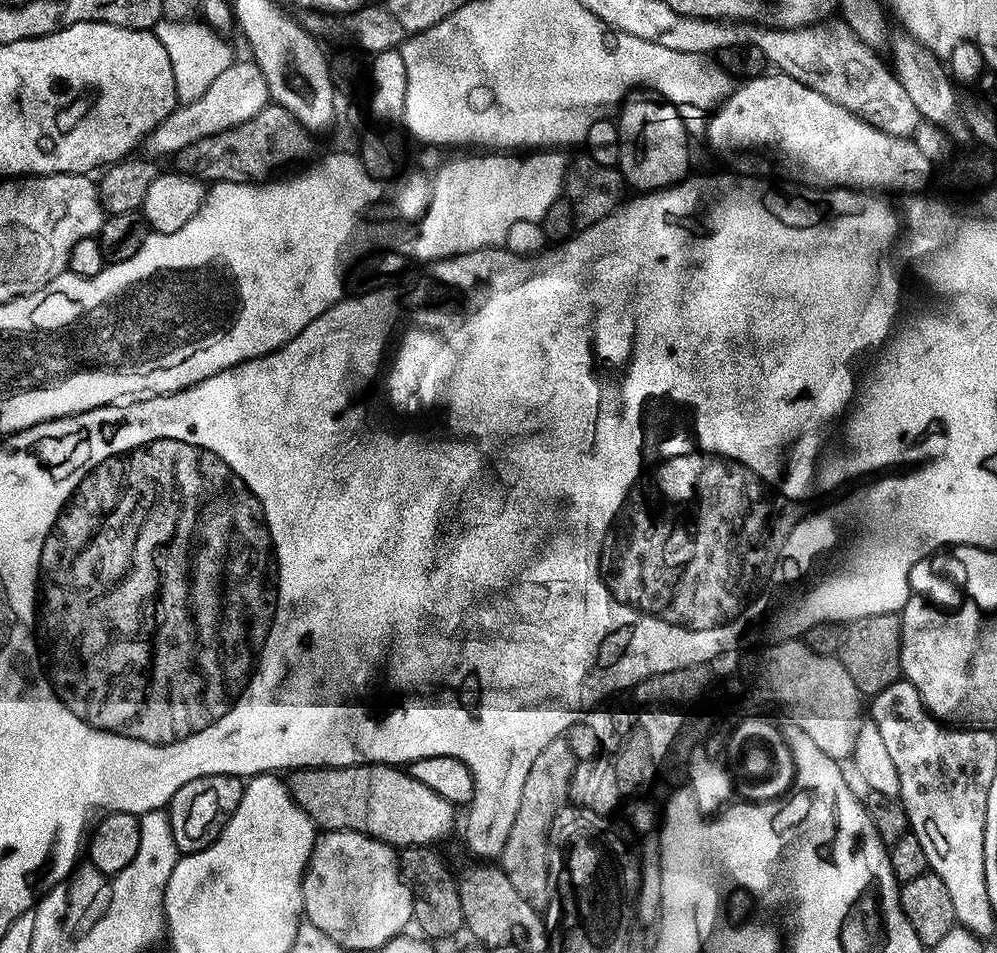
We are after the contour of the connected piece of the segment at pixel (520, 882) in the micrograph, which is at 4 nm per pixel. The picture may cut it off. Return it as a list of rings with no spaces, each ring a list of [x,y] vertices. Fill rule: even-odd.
[[[558,738],[538,750],[538,758],[534,758],[526,774],[526,782],[522,785],[522,802],[518,805],[518,814],[514,814],[514,824],[510,826],[510,834],[506,834],[502,854],[498,857],[498,867],[506,874],[506,878],[510,878],[514,890],[518,890],[518,894],[522,894],[522,898],[526,898],[526,902],[538,910],[543,909],[550,899],[548,831],[554,818],[569,803],[569,790],[577,763],[567,739]]]

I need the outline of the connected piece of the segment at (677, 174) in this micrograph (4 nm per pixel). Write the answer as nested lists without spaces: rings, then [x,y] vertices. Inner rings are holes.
[[[632,94],[620,105],[616,129],[620,139],[620,173],[624,175],[624,183],[637,193],[656,192],[660,188],[669,188],[678,184],[689,175],[688,172],[688,125],[678,114],[678,110],[669,100],[661,100],[655,94]]]

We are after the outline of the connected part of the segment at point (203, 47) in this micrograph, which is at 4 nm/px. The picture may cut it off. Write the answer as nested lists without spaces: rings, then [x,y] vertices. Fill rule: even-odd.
[[[161,19],[156,23],[155,34],[158,42],[166,46],[166,54],[170,54],[170,66],[174,70],[174,86],[176,99],[180,104],[188,104],[194,98],[206,94],[206,86],[214,82],[222,70],[234,63],[232,48],[223,35],[209,28],[204,22],[170,22]]]

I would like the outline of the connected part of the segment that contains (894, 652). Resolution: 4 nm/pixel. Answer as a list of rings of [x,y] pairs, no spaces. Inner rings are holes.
[[[897,613],[870,614],[866,618],[851,621],[845,627],[838,663],[852,679],[852,685],[861,697],[873,698],[895,680],[901,679],[900,655],[902,654],[902,626]]]

